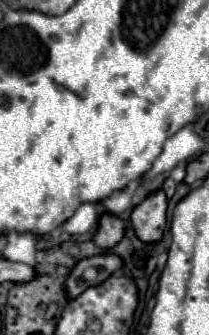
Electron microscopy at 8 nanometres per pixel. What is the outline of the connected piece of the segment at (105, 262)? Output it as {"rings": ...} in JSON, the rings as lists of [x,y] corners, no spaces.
{"rings":[[[104,253],[104,255],[82,259],[72,269],[68,283],[64,285],[64,291],[68,291],[68,299],[76,299],[76,295],[82,295],[88,287],[96,287],[104,283],[106,277],[110,277],[114,271],[122,267],[124,267],[124,259],[114,253]]]}

